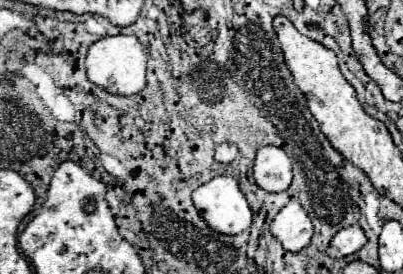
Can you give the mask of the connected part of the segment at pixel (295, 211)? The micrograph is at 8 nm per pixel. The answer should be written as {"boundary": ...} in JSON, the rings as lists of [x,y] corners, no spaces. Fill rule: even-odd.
{"boundary":[[[299,203],[285,205],[271,221],[269,231],[291,253],[305,249],[313,237],[311,219],[307,217],[305,209]]]}

